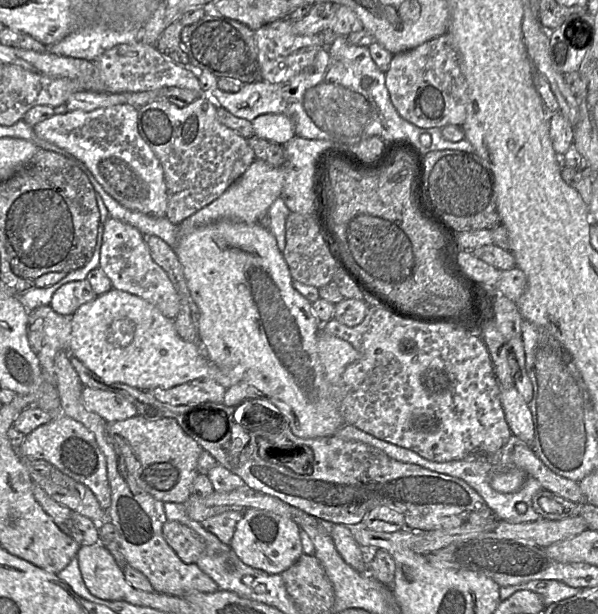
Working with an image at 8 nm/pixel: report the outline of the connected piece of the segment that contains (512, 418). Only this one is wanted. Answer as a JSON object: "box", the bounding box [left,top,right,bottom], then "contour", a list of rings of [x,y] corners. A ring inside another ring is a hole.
{"box":[500,387,534,446],"contour":[[[514,387],[501,389],[500,402],[512,436],[532,446],[534,425],[528,403]]]}

